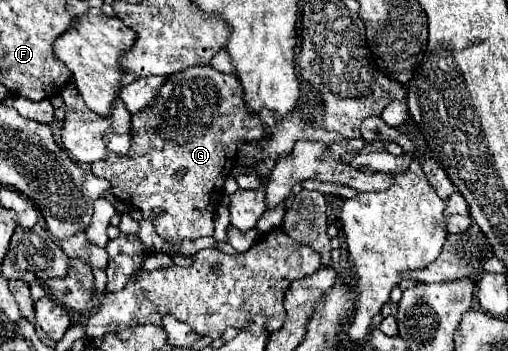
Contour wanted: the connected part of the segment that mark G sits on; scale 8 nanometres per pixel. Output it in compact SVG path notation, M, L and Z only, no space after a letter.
M191 67L181 73L173 73L167 77L165 85L159 89L157 97L151 105L137 111L133 115L133 143L127 155L109 153L105 161L97 161L91 165L91 171L97 177L111 181L111 191L121 201L137 207L147 219L153 209L161 209L163 213L153 221L155 231L165 241L181 241L181 239L197 239L213 233L213 217L223 199L223 193L217 189L223 187L225 179L233 167L233 141L243 123L243 89L241 83L233 75L225 75L215 71L213 67Z

